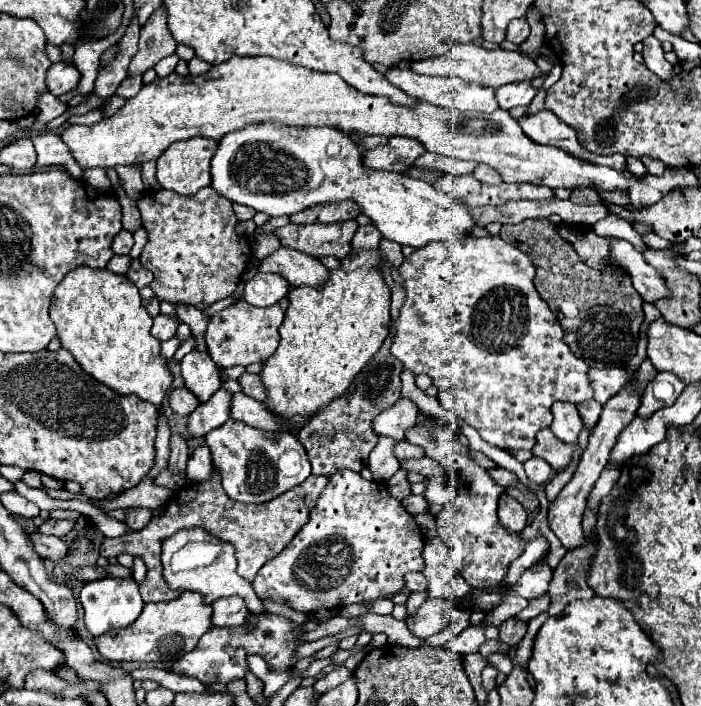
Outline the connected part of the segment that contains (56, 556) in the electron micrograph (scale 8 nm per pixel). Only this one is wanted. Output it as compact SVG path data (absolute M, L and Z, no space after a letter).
M31 534L33 538L33 544L35 544L35 550L39 550L41 556L57 562L57 560L63 560L67 556L67 544L65 540L61 538L55 538L55 536L45 536L45 534Z

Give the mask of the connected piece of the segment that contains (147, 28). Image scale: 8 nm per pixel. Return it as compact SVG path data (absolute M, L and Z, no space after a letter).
M164 4L157 12L151 14L147 24L141 28L139 36L139 50L131 58L127 68L127 76L141 76L149 68L153 68L161 58L167 58L175 52L177 42L173 40L167 26L167 13Z

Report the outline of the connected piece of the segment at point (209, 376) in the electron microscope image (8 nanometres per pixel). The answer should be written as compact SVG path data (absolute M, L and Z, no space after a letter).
M189 352L181 360L181 370L185 378L185 386L201 400L207 402L219 388L221 388L221 378L217 364L205 354L205 352Z

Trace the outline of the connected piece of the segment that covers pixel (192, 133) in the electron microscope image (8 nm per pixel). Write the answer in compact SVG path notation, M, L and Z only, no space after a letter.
M233 56L203 76L171 74L167 78L155 78L137 96L127 100L115 116L93 126L69 126L61 138L83 170L95 166L107 170L117 164L143 164L159 158L177 140L201 136L219 142L229 132L263 122L295 128L327 126L347 136L355 134L357 138L407 136L419 140L427 152L485 162L501 174L503 182L529 182L569 190L589 188L591 184L601 190L627 190L629 182L641 184L641 178L629 170L619 174L607 166L577 160L559 148L527 140L507 110L499 108L493 114L473 118L467 112L427 102L399 106L383 96L371 96L351 88L337 74L307 70L271 56Z

